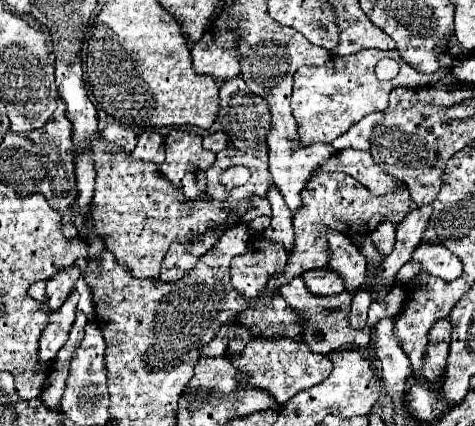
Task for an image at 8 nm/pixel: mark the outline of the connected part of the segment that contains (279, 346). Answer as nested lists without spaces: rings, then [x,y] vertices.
[[[252,339],[240,353],[230,355],[226,351],[224,355],[240,371],[240,383],[246,379],[248,385],[268,391],[268,395],[272,395],[272,399],[276,399],[280,405],[284,405],[296,393],[322,383],[332,373],[332,361],[326,355],[312,353],[306,343],[298,343],[294,339]]]

